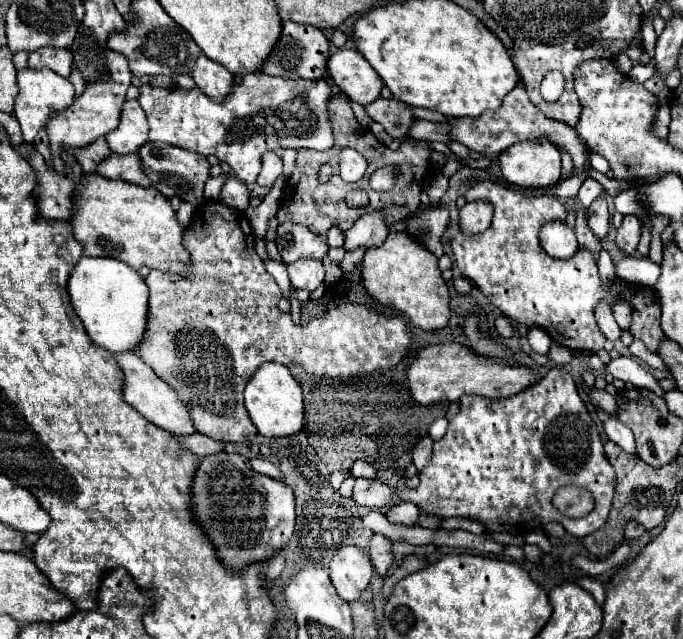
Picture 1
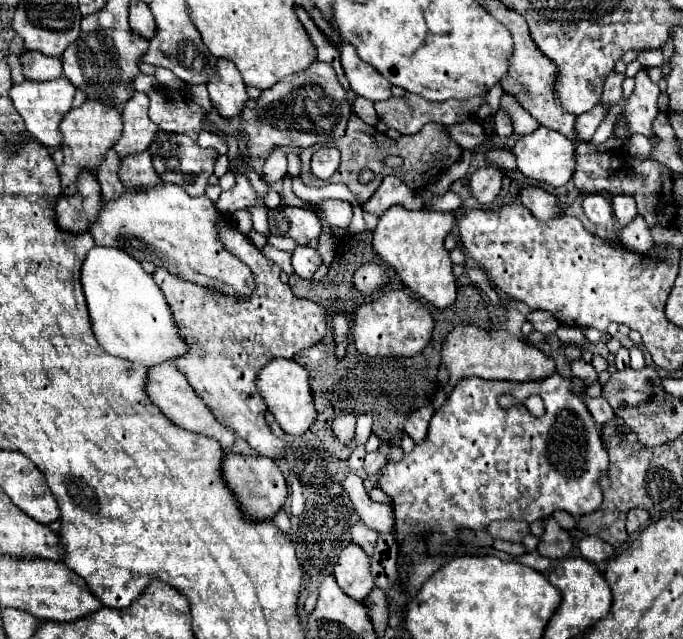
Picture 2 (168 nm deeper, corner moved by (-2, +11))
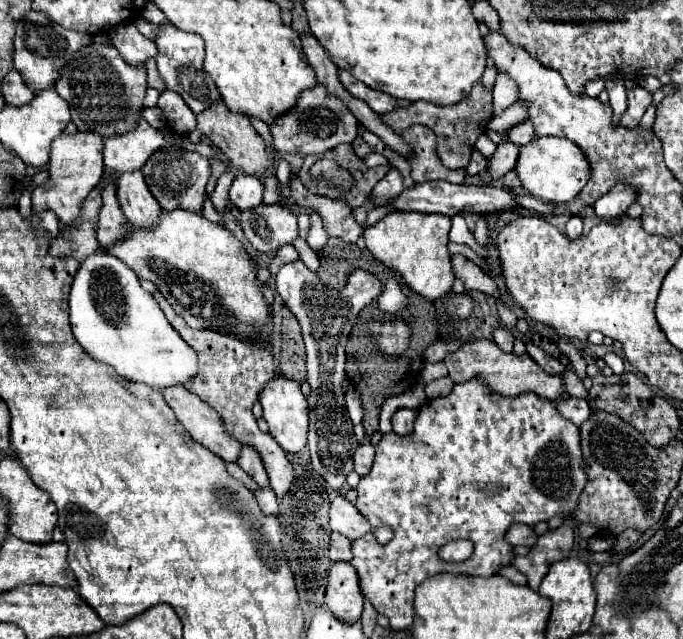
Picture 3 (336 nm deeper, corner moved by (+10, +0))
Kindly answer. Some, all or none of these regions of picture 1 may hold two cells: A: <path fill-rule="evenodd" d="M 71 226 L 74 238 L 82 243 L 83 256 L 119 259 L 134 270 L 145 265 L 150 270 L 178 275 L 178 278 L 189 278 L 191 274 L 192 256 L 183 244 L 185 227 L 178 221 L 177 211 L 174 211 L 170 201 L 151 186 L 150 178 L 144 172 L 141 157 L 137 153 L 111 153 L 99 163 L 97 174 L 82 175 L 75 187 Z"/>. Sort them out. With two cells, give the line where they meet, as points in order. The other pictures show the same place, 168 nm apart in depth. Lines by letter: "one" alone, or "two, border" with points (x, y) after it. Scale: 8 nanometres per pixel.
A: two, border (96, 174), (114, 179), (121, 178), (135, 184), (150, 186)

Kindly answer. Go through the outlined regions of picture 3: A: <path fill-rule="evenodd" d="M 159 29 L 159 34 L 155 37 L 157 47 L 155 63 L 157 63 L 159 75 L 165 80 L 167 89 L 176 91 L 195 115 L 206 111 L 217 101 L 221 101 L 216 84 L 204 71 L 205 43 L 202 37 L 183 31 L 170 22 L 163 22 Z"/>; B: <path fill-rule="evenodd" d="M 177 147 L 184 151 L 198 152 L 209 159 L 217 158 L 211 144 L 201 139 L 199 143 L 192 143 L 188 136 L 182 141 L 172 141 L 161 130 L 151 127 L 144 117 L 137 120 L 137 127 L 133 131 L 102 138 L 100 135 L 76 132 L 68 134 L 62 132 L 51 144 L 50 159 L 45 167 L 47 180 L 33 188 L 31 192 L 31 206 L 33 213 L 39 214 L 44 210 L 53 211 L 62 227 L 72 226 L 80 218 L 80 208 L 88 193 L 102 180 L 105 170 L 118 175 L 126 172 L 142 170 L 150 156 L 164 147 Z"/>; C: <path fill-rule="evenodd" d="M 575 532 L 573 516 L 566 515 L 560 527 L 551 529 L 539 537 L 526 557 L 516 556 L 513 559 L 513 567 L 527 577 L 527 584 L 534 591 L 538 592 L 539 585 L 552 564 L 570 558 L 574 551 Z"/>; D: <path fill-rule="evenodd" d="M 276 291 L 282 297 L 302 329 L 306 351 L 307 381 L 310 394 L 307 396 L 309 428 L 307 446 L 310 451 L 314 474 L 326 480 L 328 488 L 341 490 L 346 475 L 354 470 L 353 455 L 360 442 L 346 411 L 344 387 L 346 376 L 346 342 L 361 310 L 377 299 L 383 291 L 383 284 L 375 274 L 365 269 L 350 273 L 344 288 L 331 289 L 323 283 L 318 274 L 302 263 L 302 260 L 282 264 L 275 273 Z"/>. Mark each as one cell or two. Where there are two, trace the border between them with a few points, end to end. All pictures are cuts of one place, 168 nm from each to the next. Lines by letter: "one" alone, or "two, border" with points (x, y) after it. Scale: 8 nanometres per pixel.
A: one
B: two, border (105, 138), (102, 152), (102, 161), (105, 169)
C: one
D: one

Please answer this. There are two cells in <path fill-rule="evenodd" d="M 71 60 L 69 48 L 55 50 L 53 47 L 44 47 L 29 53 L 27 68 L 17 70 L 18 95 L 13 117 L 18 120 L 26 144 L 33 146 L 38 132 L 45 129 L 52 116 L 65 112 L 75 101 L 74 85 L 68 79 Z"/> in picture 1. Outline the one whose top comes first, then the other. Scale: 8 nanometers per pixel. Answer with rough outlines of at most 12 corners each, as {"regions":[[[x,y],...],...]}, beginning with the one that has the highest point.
{"regions":[[[69,48],[29,53],[27,68],[52,70],[68,78]],[[47,69],[17,70],[13,117],[33,146],[74,85]]]}

